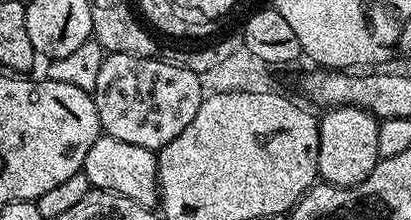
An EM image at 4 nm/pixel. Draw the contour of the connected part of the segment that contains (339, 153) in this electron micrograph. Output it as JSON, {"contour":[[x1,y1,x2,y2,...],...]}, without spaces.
{"contour":[[332,108,322,113,319,125,319,153,317,176,322,183,338,188,351,188,359,184,379,165,377,150,379,120,363,108]]}

